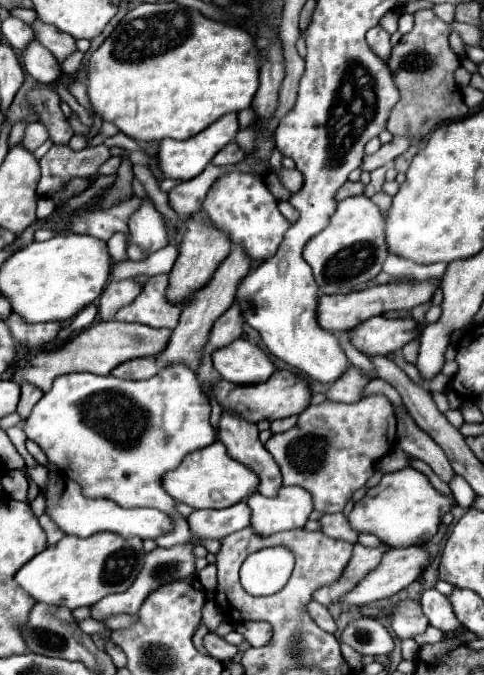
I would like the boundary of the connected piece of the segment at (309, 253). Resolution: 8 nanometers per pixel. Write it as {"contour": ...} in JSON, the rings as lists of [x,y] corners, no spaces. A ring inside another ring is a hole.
{"contour":[[[364,195],[348,197],[338,203],[336,213],[332,215],[328,227],[320,231],[304,249],[304,259],[314,271],[318,285],[336,283],[346,285],[348,289],[356,287],[364,275],[364,269],[372,267],[372,279],[382,271],[382,263],[388,257],[384,243],[384,217],[372,199]]]}

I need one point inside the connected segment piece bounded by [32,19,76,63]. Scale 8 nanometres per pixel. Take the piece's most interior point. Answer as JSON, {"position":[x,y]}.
{"position":[61,44]}

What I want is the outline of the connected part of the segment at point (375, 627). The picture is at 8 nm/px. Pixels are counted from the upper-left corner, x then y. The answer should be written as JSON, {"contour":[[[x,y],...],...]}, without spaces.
{"contour":[[[360,617],[342,631],[342,641],[362,655],[390,655],[394,639],[388,629],[372,617]]]}

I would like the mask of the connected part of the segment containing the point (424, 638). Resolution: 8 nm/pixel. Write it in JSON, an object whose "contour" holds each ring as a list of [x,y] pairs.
{"contour":[[[428,625],[428,629],[426,629],[424,633],[420,633],[420,635],[416,635],[414,641],[422,647],[422,645],[426,645],[426,643],[438,643],[438,641],[442,641],[442,637],[444,637],[442,631],[438,631],[436,627]]]}

